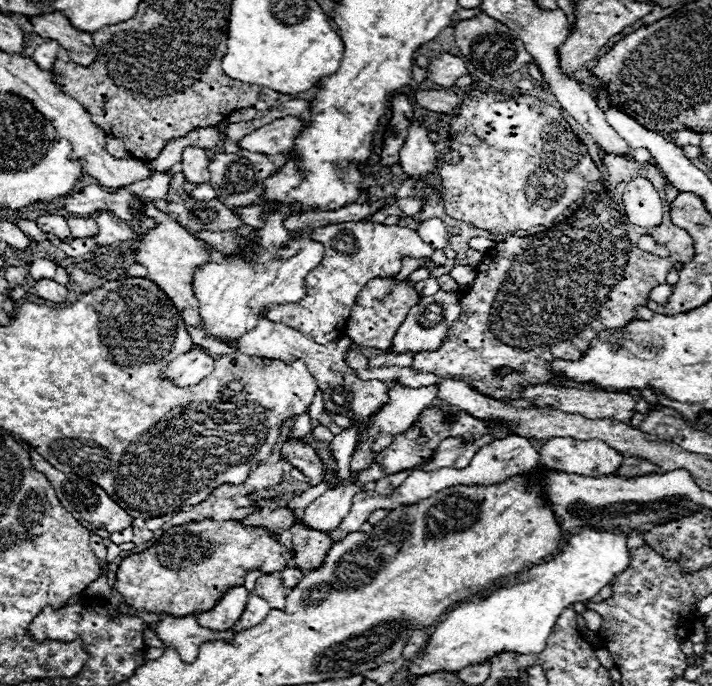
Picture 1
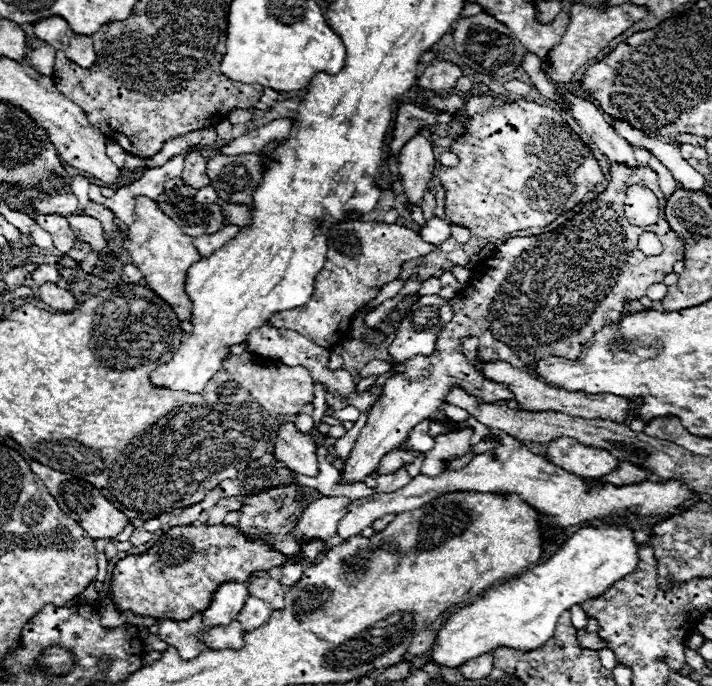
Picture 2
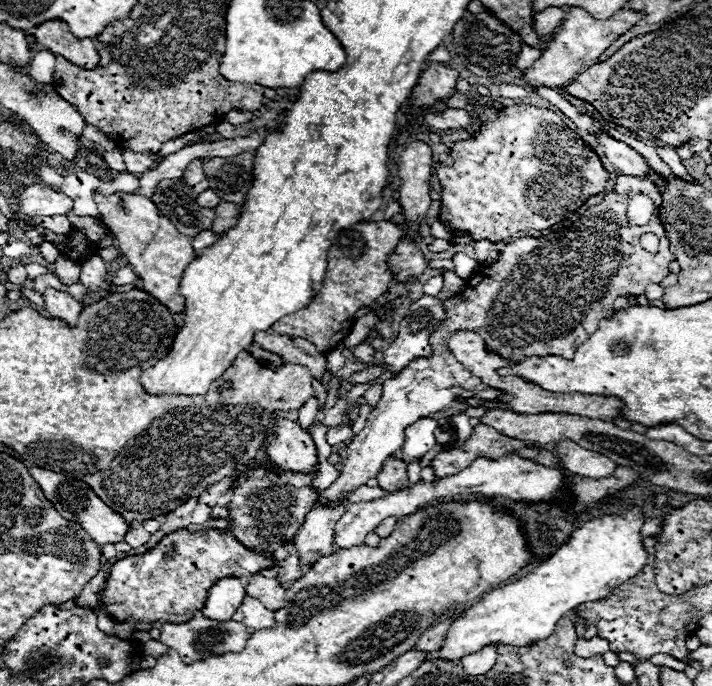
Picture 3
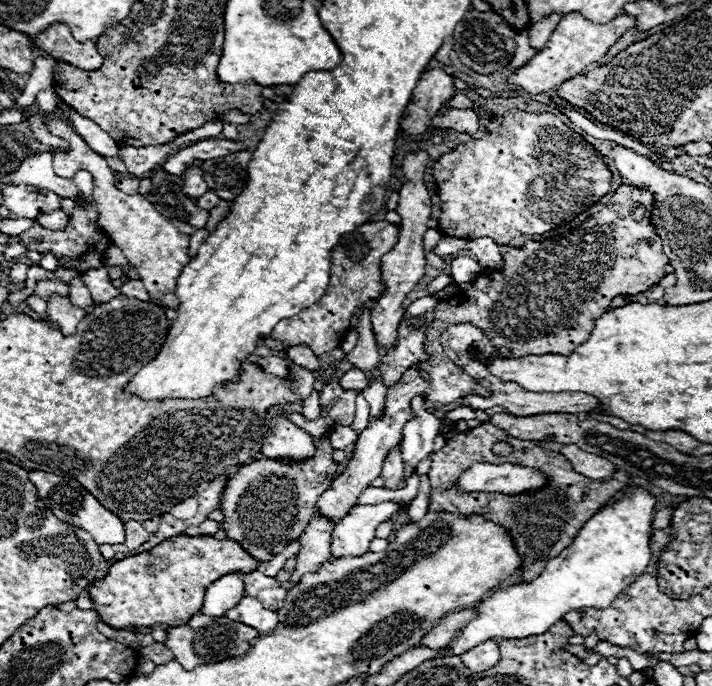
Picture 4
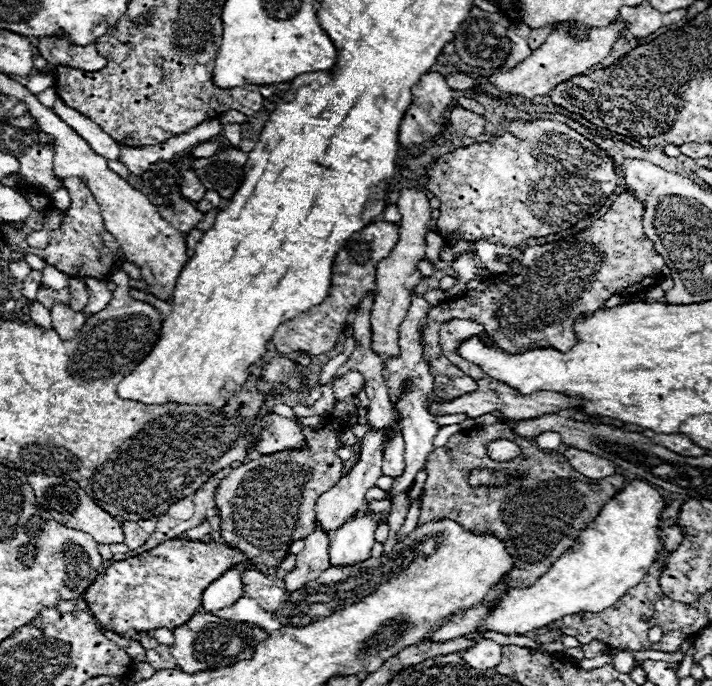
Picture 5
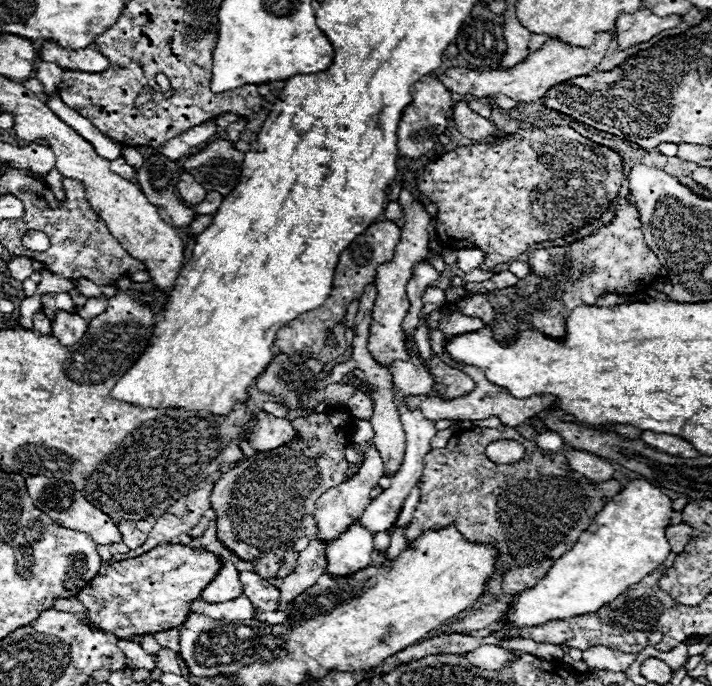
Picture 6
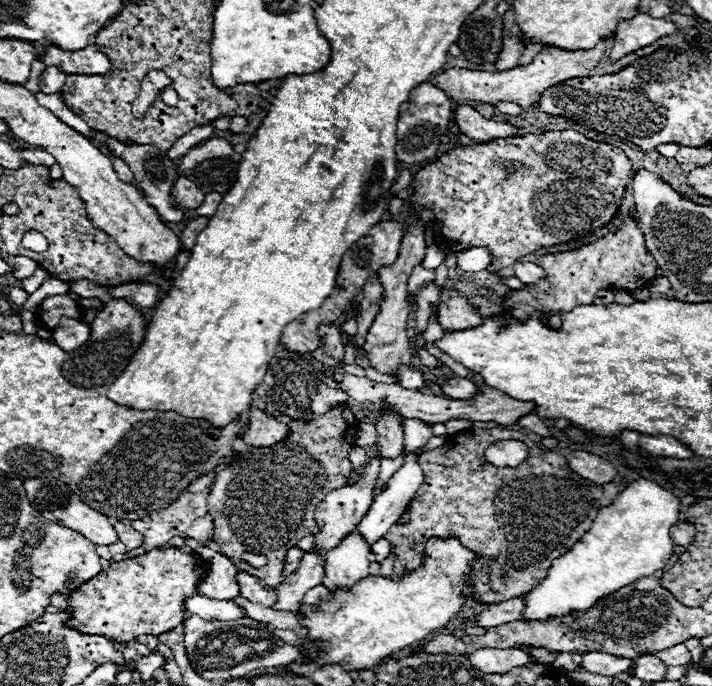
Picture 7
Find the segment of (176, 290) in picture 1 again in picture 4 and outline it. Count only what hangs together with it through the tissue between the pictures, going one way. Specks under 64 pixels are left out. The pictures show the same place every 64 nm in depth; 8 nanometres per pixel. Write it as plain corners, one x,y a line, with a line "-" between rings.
48,118
48,128
52,134
64,138
70,144
68,152
56,150
53,154
53,168
56,174
70,178
78,170
88,170
94,176
94,202
98,204
98,224
104,228
104,232
110,236
110,240
124,252
128,258
130,266
134,272
140,276
144,282
144,288
148,294
168,308
178,308
178,298
176,298
176,280
182,272
182,268
190,262
188,254
188,236
180,234
176,226
172,226
158,210
154,208
152,202
148,202
142,194
124,194
114,186
116,174
108,168
104,156
96,154
70,126
56,118

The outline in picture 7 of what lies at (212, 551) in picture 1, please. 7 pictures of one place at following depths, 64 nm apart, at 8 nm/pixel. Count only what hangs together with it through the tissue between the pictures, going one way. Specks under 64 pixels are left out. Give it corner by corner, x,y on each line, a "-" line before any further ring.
174,546
166,550
164,548
150,550
140,558
112,562
108,570
84,582
84,586
80,586
72,596
68,596
68,602
72,606
70,626
78,628
84,634
106,636
114,642
130,642
132,638
138,638
142,634
152,634
152,636
164,634
186,620
184,602
192,594
198,594
198,582
204,578
204,574
206,574
206,564
202,564
202,560
196,554
182,552
180,548
174,548

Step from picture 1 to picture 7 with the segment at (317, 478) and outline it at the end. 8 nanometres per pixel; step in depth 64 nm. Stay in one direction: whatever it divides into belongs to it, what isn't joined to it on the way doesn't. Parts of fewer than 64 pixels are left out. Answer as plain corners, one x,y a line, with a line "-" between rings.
258,408
250,410
248,420
250,420
250,426
242,434
242,440
248,446
272,446
290,434
288,424
274,420
272,416
268,416
266,412
262,412

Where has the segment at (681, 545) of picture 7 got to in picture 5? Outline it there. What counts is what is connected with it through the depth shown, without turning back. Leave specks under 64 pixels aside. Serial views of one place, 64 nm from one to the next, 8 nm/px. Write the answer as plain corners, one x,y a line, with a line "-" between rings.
678,526
660,528
660,540
664,540
664,554
668,554
682,542
682,530

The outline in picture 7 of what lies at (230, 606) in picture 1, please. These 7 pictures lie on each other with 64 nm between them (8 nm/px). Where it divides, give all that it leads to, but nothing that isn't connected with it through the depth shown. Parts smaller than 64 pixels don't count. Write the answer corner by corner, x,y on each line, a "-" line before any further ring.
206,546
198,548
196,554
206,562
210,562
210,572
198,586
200,594
204,594
206,598
220,598
220,600
232,600
240,596
240,586
236,580
238,568
232,564
230,558

